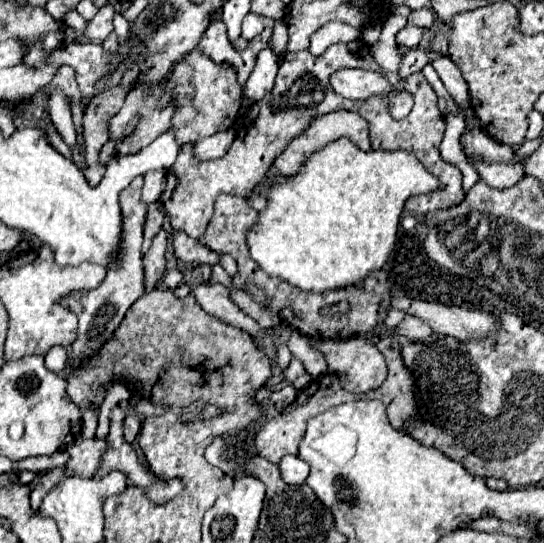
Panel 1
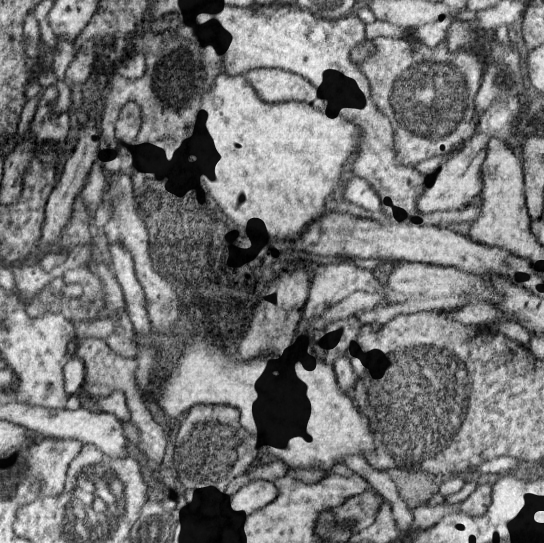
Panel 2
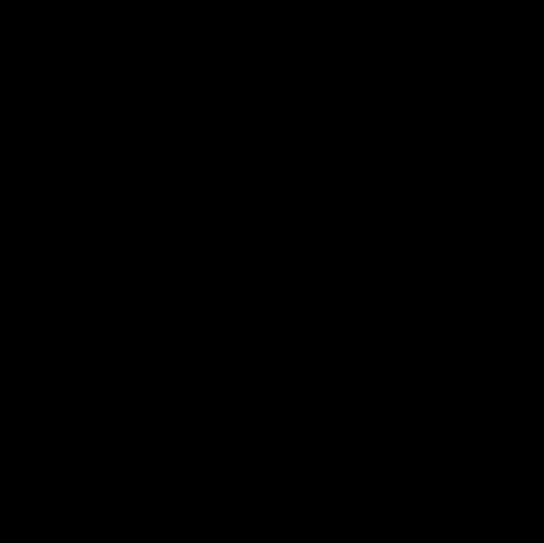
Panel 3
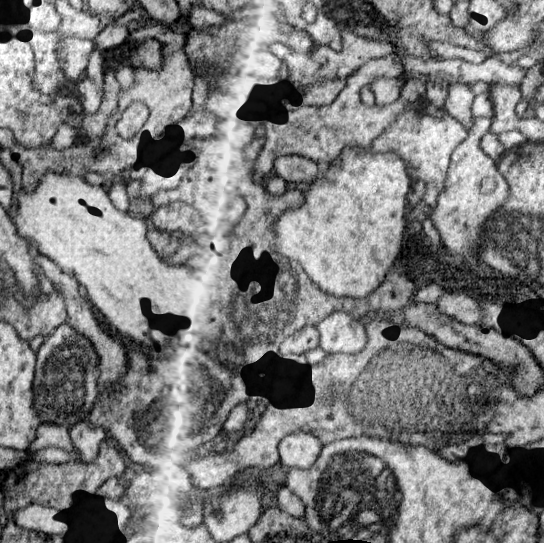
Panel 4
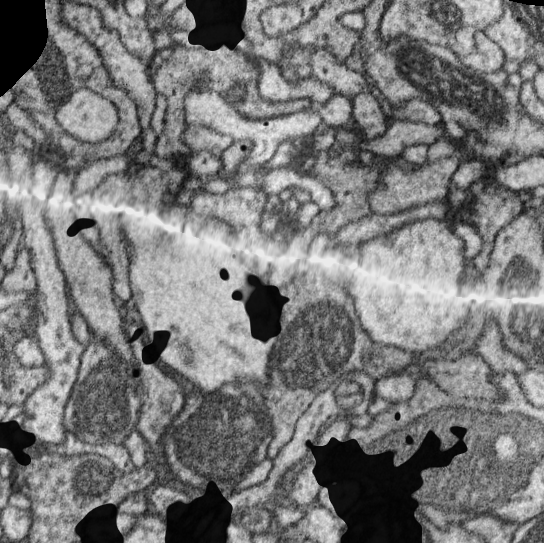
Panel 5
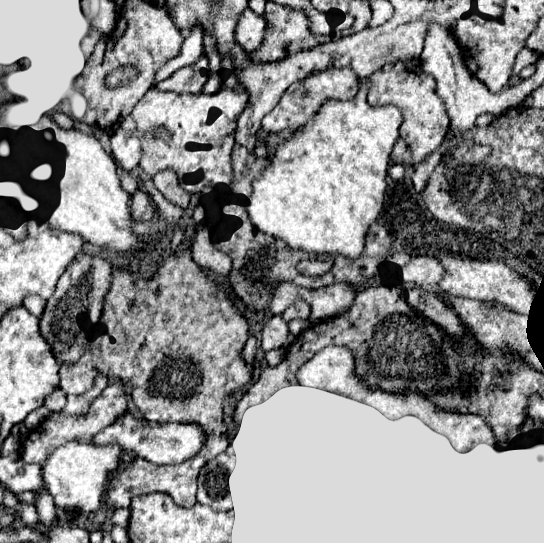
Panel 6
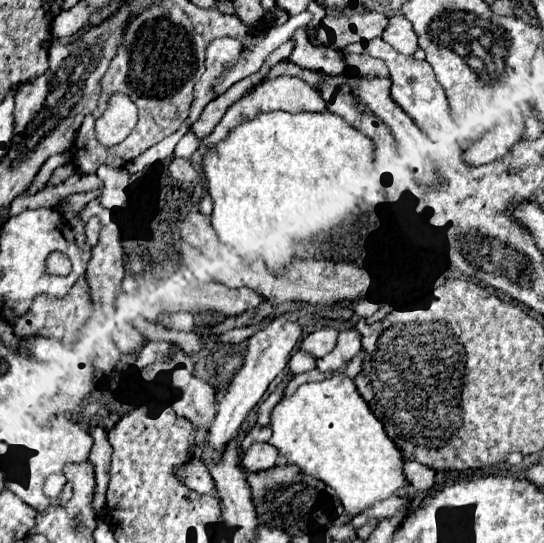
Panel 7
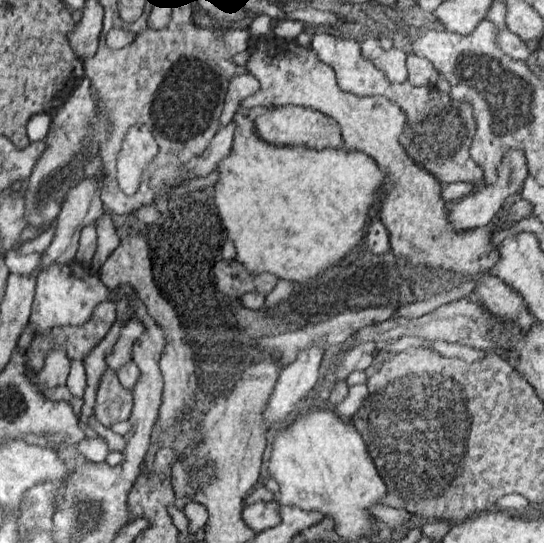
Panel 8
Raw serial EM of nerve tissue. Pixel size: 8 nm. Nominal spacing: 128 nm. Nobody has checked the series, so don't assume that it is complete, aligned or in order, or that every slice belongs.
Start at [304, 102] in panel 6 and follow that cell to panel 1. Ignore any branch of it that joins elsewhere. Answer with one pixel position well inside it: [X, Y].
[345, 124]

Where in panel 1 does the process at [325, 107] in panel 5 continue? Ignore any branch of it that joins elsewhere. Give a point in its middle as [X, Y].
[263, 80]

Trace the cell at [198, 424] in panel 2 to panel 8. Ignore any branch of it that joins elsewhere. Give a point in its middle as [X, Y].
[220, 473]

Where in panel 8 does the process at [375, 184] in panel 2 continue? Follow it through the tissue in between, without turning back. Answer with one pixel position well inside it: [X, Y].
[420, 226]

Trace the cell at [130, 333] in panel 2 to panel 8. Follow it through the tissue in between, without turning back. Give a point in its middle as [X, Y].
[129, 375]

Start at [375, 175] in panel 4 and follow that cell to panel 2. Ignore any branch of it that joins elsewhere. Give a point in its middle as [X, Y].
[271, 167]

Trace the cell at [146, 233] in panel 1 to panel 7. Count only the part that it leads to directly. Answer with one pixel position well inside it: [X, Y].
[93, 227]

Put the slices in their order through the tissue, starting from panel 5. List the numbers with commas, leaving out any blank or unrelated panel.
5, 4, 6, 1, 7, 8, 2

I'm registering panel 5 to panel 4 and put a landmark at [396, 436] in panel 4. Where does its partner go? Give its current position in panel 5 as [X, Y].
[427, 493]

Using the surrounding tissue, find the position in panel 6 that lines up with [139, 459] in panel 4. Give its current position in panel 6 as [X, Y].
[140, 416]

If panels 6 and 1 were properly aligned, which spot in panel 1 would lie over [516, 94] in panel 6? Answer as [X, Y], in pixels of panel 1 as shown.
[538, 153]

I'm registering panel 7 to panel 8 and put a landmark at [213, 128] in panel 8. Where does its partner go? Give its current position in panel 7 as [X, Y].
[188, 88]

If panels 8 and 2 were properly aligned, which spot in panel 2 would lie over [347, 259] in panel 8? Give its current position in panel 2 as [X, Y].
[346, 229]

